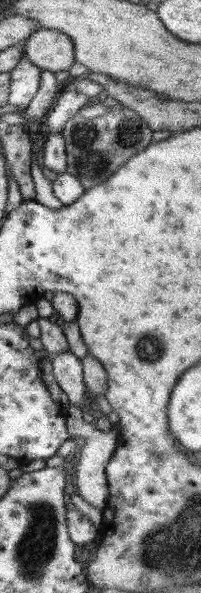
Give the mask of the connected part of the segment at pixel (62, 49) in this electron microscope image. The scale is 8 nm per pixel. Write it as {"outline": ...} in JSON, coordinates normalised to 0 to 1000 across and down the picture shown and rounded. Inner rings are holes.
{"outline":[[[199,46],[100,79],[169,111],[259,121],[333,120],[373,105],[358,67],[264,49]]]}

